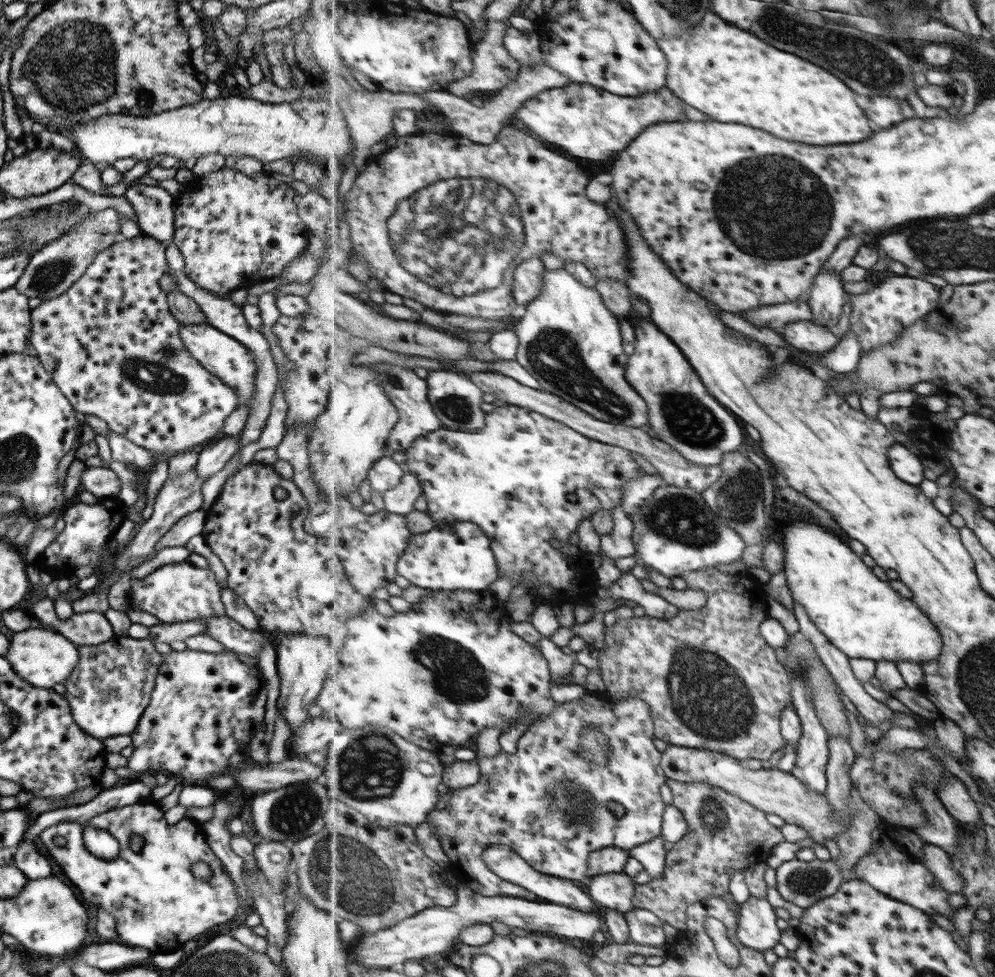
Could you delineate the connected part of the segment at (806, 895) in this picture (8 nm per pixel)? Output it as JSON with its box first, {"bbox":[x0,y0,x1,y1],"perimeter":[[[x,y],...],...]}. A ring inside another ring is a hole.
{"bbox":[777,859,847,909],"perimeter":[[[793,859],[777,869],[777,890],[785,901],[807,909],[839,892],[847,882],[835,860],[804,862]]]}

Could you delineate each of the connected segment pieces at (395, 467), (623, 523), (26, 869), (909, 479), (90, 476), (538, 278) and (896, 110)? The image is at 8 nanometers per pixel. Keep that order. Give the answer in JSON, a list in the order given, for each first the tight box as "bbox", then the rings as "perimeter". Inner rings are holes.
[{"bbox":[367,454,406,495],"perimeter":[[[387,454],[383,458],[380,458],[369,471],[367,487],[383,495],[387,491],[400,486],[406,474],[405,467],[402,464],[397,464],[390,457],[390,454]]]},{"bbox":[601,508,636,564],"perimeter":[[[614,508],[614,531],[611,534],[603,534],[601,538],[601,549],[604,554],[615,564],[616,560],[633,556],[636,554],[636,546],[632,537],[634,522],[630,516],[621,508]]]},{"bbox":[12,842,51,880],"perimeter":[[[21,842],[13,854],[12,865],[23,873],[26,880],[37,880],[51,876],[51,866],[39,854],[38,848],[37,842]]]},{"bbox":[888,443,925,485],"perimeter":[[[895,443],[888,452],[889,462],[893,472],[901,480],[911,484],[919,485],[925,480],[925,467],[921,464],[921,456],[903,443]]]},{"bbox":[80,467,120,503],"perimeter":[[[86,467],[80,476],[80,488],[93,494],[100,502],[108,503],[120,493],[119,478],[102,467]]]},{"bbox":[513,256,545,304],"perimeter":[[[534,256],[525,262],[520,263],[514,273],[513,295],[518,304],[532,304],[545,286],[545,266],[543,260]]]},{"bbox":[859,96,915,128],"perimeter":[[[871,96],[865,100],[869,100],[869,102],[865,102],[865,104],[863,104],[863,100],[859,100],[859,102],[861,102],[861,106],[865,106],[869,120],[873,120],[881,128],[891,128],[903,120],[915,118],[915,110],[905,100],[889,98],[889,96]]]}]

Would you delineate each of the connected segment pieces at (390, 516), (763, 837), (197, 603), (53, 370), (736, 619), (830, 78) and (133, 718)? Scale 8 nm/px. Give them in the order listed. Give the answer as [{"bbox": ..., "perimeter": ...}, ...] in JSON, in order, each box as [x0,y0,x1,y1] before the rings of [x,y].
[{"bbox":[329,496,413,597],"perimeter":[[[332,496],[329,501],[331,501],[331,506],[339,506],[341,517],[339,527],[343,533],[343,544],[349,544],[349,540],[351,540],[351,544],[349,544],[351,548],[347,548],[349,560],[343,558],[342,561],[347,570],[355,570],[355,568],[361,570],[359,578],[350,578],[355,588],[369,597],[377,588],[383,588],[389,582],[395,582],[395,576],[398,574],[398,562],[408,550],[413,535],[406,515],[395,514],[385,508],[372,515],[363,514],[359,511],[359,500],[347,496],[340,496],[339,499]]]},{"bbox":[634,779,786,933],"perimeter":[[[668,779],[666,784],[673,794],[672,803],[683,811],[688,823],[688,832],[681,842],[675,843],[668,852],[663,876],[659,879],[651,879],[650,882],[638,887],[634,904],[637,908],[654,912],[663,922],[671,925],[680,933],[688,929],[689,909],[693,905],[704,901],[705,898],[725,897],[731,894],[732,879],[740,870],[745,871],[753,865],[760,864],[765,857],[770,856],[771,850],[777,844],[786,840],[780,828],[773,826],[767,820],[765,812],[736,794],[731,794],[707,782],[679,782]]]},{"bbox":[127,560,224,624],"perimeter":[[[185,560],[160,565],[143,579],[131,578],[130,584],[127,606],[135,603],[161,623],[175,624],[224,615],[224,606],[220,601],[220,587],[215,582],[213,572],[208,568],[195,567]]]},{"bbox":[29,233,239,459],"perimeter":[[[142,233],[131,239],[124,238],[108,246],[105,250],[100,250],[87,265],[83,274],[77,280],[74,280],[65,292],[59,293],[56,297],[42,300],[38,306],[30,310],[29,342],[37,353],[35,357],[51,376],[51,382],[65,396],[73,411],[101,419],[111,432],[125,437],[129,442],[147,449],[151,453],[165,454],[168,459],[176,454],[181,454],[182,451],[196,450],[223,434],[221,426],[223,426],[223,421],[228,421],[230,416],[235,413],[239,404],[239,394],[223,385],[213,374],[201,368],[193,360],[193,357],[189,356],[189,352],[183,348],[181,339],[177,336],[181,324],[169,312],[166,293],[161,291],[159,283],[157,283],[166,272],[166,266],[164,246],[156,238],[151,238]]]},{"bbox":[600,567,794,760],"perimeter":[[[705,567],[691,571],[684,575],[688,590],[701,590],[705,592],[708,603],[699,610],[680,609],[678,615],[673,618],[663,618],[661,615],[646,615],[643,617],[633,617],[630,620],[618,619],[614,625],[604,628],[604,647],[600,652],[600,674],[606,686],[605,695],[614,700],[622,700],[628,696],[638,696],[649,706],[656,722],[656,738],[665,740],[671,745],[686,746],[689,748],[712,750],[721,752],[738,758],[769,760],[777,750],[786,746],[786,740],[782,734],[781,721],[783,712],[788,706],[794,704],[792,693],[791,674],[786,670],[786,666],[781,664],[778,657],[778,649],[772,647],[761,632],[761,623],[769,617],[769,608],[765,604],[764,586],[753,581],[747,571],[738,573],[726,573],[717,570],[716,567]]]},{"bbox":[658,12,873,146],"perimeter":[[[709,12],[703,24],[695,26],[693,30],[670,39],[660,38],[658,42],[668,58],[668,87],[681,100],[695,106],[697,110],[703,110],[719,122],[757,126],[761,130],[777,134],[779,138],[789,138],[793,142],[805,142],[815,146],[863,142],[873,134],[865,112],[855,102],[855,92],[841,78],[811,64],[805,58],[769,46],[751,32],[727,24],[713,12]]]},{"bbox":[62,635,162,741],"perimeter":[[[115,635],[111,637],[107,642],[97,644],[95,646],[83,645],[77,646],[79,653],[79,660],[76,664],[76,668],[69,673],[69,676],[62,682],[65,687],[65,692],[62,695],[64,699],[68,702],[68,707],[70,708],[70,713],[75,724],[85,731],[85,734],[93,736],[93,738],[102,741],[104,738],[111,738],[119,735],[130,735],[135,730],[135,725],[137,724],[138,718],[142,715],[143,709],[148,705],[150,699],[150,692],[152,691],[155,675],[157,674],[159,665],[162,661],[162,655],[155,650],[153,643],[148,639],[133,639],[131,637],[120,636],[117,638]]]}]

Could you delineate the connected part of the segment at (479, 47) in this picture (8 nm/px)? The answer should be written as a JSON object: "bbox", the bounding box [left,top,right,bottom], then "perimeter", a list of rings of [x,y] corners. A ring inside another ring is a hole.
{"bbox":[448,20,522,96],"perimeter":[[[487,20],[484,35],[473,46],[473,74],[463,82],[455,82],[449,86],[448,91],[457,96],[465,96],[471,92],[497,92],[510,85],[520,73],[522,64],[513,58],[513,55],[505,48],[504,38],[509,28],[509,23],[499,20]]]}

